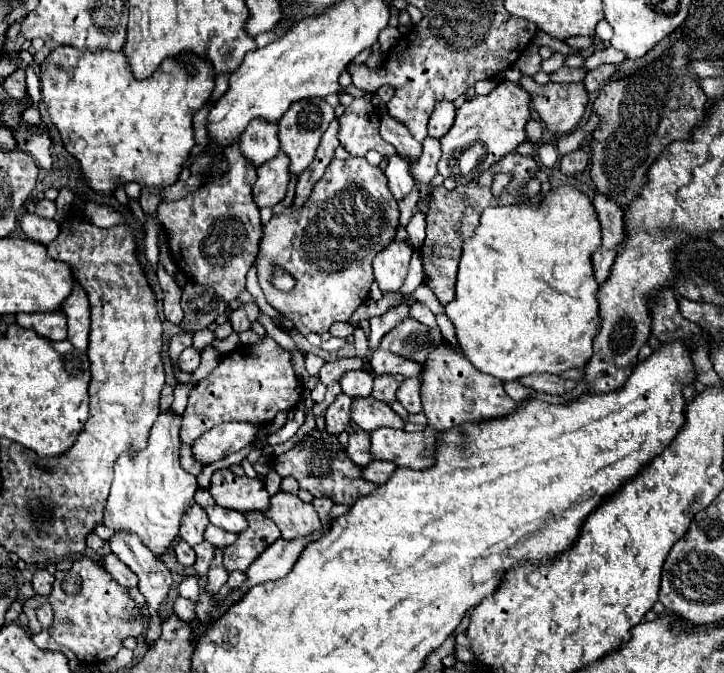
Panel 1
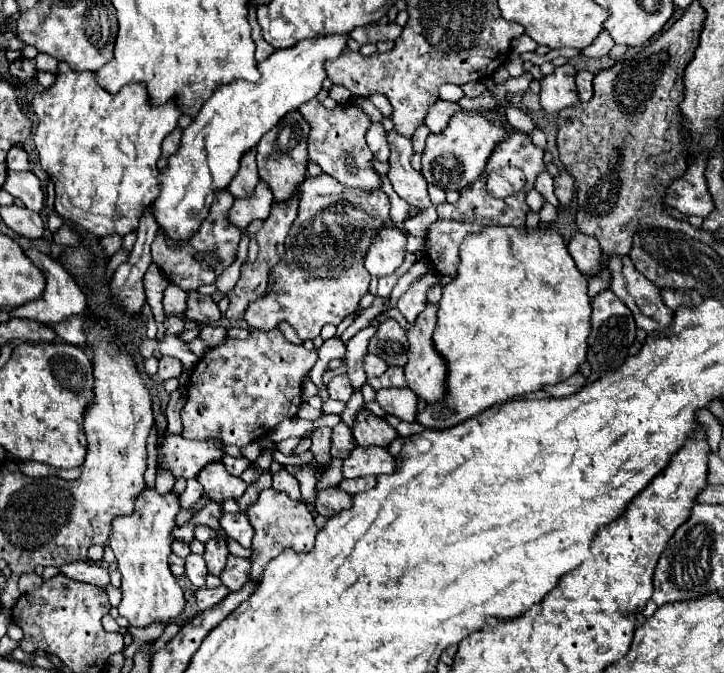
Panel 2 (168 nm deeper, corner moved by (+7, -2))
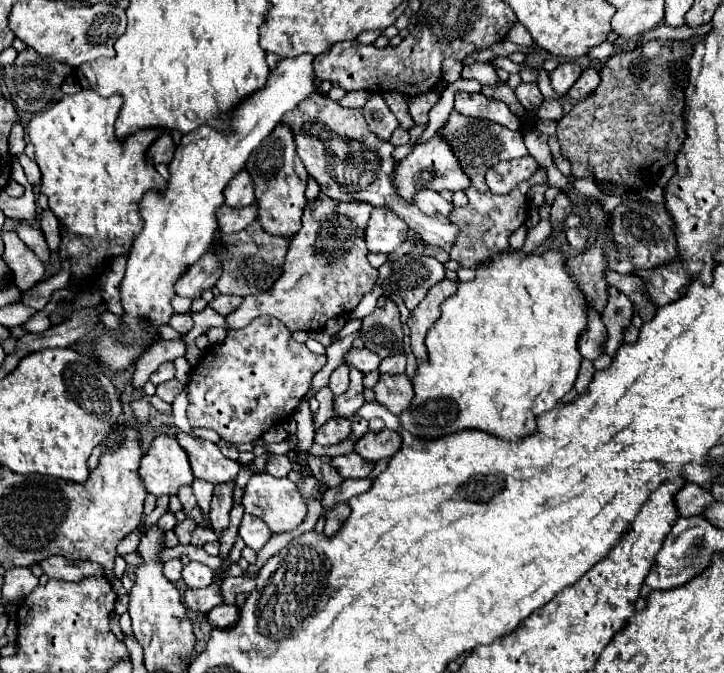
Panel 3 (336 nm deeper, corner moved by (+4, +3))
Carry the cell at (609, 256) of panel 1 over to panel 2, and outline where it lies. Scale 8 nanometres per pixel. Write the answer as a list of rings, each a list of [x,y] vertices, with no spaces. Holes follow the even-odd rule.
[[[575,233],[569,239],[569,253],[583,275],[593,275],[593,273],[599,275],[607,267],[605,255],[601,253],[601,247],[595,237]]]

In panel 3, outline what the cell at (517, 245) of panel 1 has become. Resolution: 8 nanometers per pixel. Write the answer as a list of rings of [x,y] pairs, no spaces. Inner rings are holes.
[[[508,250],[500,256],[494,256],[486,266],[476,270],[476,278],[472,282],[460,282],[456,294],[452,294],[448,300],[442,302],[440,312],[442,312],[440,318],[434,322],[434,326],[426,334],[428,360],[418,362],[416,372],[410,378],[416,396],[410,404],[410,412],[404,410],[398,416],[402,430],[408,430],[412,436],[416,436],[420,440],[438,440],[446,434],[454,434],[460,430],[482,430],[482,432],[492,434],[492,436],[506,440],[506,442],[518,442],[524,436],[536,434],[536,430],[538,430],[536,418],[542,412],[552,410],[562,400],[562,396],[572,390],[574,380],[578,376],[578,370],[580,370],[580,362],[582,362],[582,356],[578,352],[578,336],[586,328],[588,318],[584,316],[584,304],[580,304],[580,294],[576,292],[576,284],[572,284],[572,280],[568,280],[568,270],[564,268],[562,254],[552,250],[552,252],[546,252],[544,256],[526,256],[526,254],[518,254],[514,250]]]

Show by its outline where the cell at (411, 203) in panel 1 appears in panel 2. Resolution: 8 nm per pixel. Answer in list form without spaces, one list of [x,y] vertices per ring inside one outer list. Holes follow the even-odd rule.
[[[389,131],[387,143],[391,147],[387,177],[391,179],[393,189],[409,205],[415,205],[419,209],[429,207],[431,201],[429,201],[429,195],[427,195],[427,181],[421,173],[417,173],[411,167],[411,155],[413,155],[411,139],[401,137],[397,131]]]

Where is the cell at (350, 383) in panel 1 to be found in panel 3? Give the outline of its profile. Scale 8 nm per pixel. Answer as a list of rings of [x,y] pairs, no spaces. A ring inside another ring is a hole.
[[[346,364],[338,366],[338,368],[332,372],[328,386],[330,386],[330,390],[334,392],[334,396],[340,396],[340,394],[344,394],[344,392],[348,390],[348,372],[350,372],[350,368],[348,368]]]

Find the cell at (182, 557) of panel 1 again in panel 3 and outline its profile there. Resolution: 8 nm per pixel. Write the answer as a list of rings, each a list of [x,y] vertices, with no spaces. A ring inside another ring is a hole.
[[[174,558],[174,560],[168,560],[166,564],[164,564],[164,568],[162,568],[162,574],[170,580],[170,582],[178,582],[180,580],[180,572],[182,572],[182,562],[180,562],[180,558]]]

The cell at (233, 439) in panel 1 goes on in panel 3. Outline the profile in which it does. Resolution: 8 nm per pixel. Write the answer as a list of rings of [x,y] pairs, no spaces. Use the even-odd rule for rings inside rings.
[[[160,434],[150,442],[138,474],[146,492],[156,498],[174,496],[182,484],[194,480],[186,452],[170,434]]]

